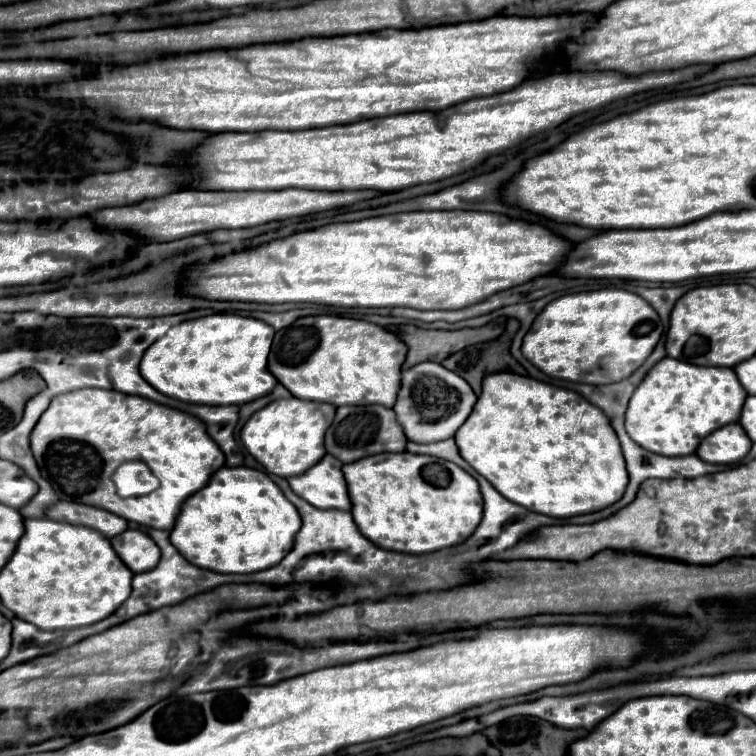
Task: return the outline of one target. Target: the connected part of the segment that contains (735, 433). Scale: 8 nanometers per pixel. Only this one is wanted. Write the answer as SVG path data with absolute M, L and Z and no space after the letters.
M731 422L711 432L711 436L705 436L697 448L697 456L711 464L735 464L747 456L751 444L741 424Z

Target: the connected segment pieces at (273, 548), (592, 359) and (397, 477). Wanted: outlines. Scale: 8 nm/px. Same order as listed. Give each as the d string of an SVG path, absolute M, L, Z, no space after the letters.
M223 466L211 476L205 488L183 504L171 530L171 542L199 568L219 574L251 574L279 564L293 548L299 528L297 508L265 472L247 466Z
M621 288L567 294L549 302L523 338L523 356L549 378L613 384L631 376L663 334L657 312L639 294Z
M383 452L351 464L343 464L343 476L349 488L349 498L353 504L351 514L357 528L363 532L363 536L367 536L373 544L377 544L383 550L407 554L425 554L443 550L467 540L467 536L471 536L471 532L477 528L481 520L483 502L477 480L469 476L463 468L447 460L409 452L399 454Z

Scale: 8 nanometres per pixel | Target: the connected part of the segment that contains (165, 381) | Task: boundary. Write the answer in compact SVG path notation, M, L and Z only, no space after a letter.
M211 314L197 320L181 322L179 326L173 326L163 338L159 338L155 344L151 344L141 360L139 372L141 376L161 394L191 402L191 404L245 404L251 400L257 400L265 394L269 394L277 380L267 370L267 356L271 348L271 340L275 336L275 330L255 318L243 318L237 314Z

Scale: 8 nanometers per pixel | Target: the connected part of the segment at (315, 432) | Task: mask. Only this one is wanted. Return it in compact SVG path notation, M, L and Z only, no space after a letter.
M285 398L267 404L257 410L241 430L241 442L249 450L249 454L265 466L269 474L277 476L295 476L307 472L307 468L315 466L323 456L323 436L331 426L335 416L335 406L323 402L309 402L299 398Z

